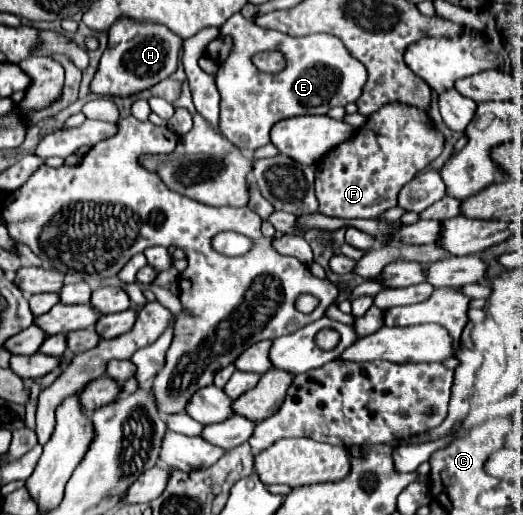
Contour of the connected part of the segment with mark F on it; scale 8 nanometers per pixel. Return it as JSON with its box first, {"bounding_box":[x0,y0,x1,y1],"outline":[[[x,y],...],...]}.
{"bounding_box":[316,105,444,219],"outline":[[[384,105],[356,135],[330,151],[316,167],[320,213],[340,219],[374,219],[398,205],[400,189],[442,153],[444,137],[428,125],[424,111],[408,105]]]}

